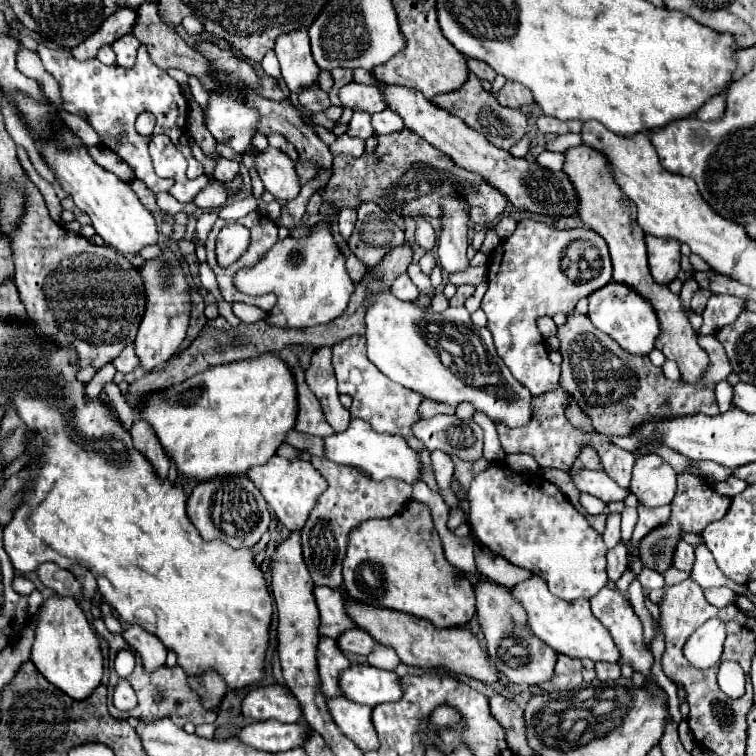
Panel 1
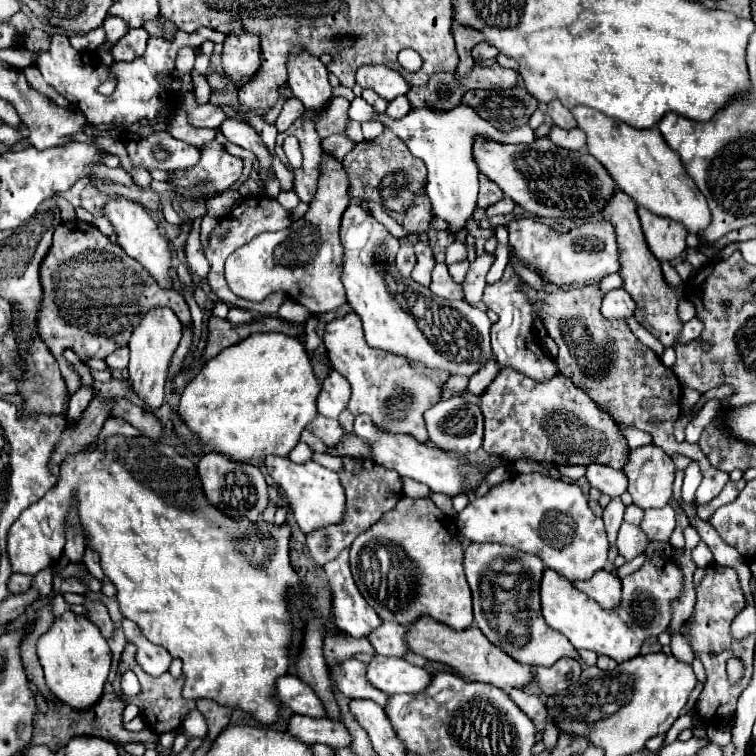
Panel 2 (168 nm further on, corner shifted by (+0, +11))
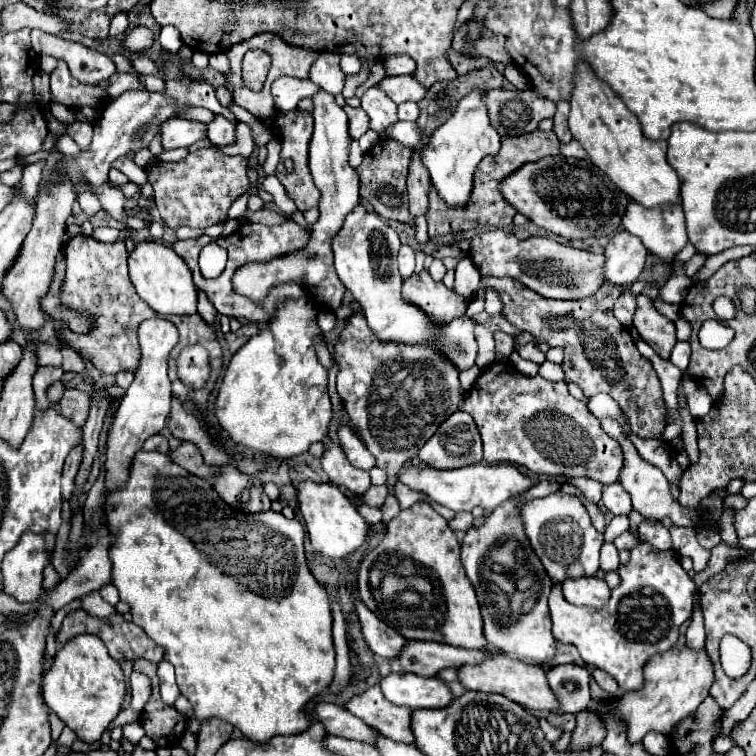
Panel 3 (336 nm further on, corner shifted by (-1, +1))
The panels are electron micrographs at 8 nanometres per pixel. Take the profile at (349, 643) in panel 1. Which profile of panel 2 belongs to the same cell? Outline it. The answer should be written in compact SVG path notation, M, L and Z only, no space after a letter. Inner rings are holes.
M384 622L380 624L380 628L376 628L376 632L372 632L372 636L368 636L368 642L378 654L400 658L408 650L408 646L404 644L404 634L406 628L402 624Z

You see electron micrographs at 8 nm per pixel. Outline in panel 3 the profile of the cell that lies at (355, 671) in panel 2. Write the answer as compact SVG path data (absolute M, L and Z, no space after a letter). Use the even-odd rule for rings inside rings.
M371 686L361 696L351 698L347 710L357 718L361 718L371 728L379 730L383 736L395 742L413 744L413 732L411 732L413 710L395 706L393 702L385 700L379 686Z

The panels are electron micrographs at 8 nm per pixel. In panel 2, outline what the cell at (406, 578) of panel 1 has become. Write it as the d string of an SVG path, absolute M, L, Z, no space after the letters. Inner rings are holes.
M402 496L390 512L386 512L372 528L362 532L350 546L350 568L360 594L382 620L394 620L406 626L422 614L428 614L454 630L468 628L474 622L472 594L462 566L464 550L456 536L458 528L454 520L444 516L430 498Z

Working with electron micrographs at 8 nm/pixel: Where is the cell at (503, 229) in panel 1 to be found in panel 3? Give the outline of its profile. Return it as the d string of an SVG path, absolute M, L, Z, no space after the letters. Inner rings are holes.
M493 290L485 292L485 312L491 316L501 314L501 300L497 298L497 294Z

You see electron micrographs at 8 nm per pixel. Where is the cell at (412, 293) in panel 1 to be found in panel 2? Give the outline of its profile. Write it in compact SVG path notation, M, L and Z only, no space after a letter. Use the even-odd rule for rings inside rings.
M402 244L402 246L400 246L400 252L398 252L398 256L396 256L396 268L398 268L398 272L400 272L404 278L410 278L412 270L414 270L414 264L416 264L414 248L408 246L408 244Z

